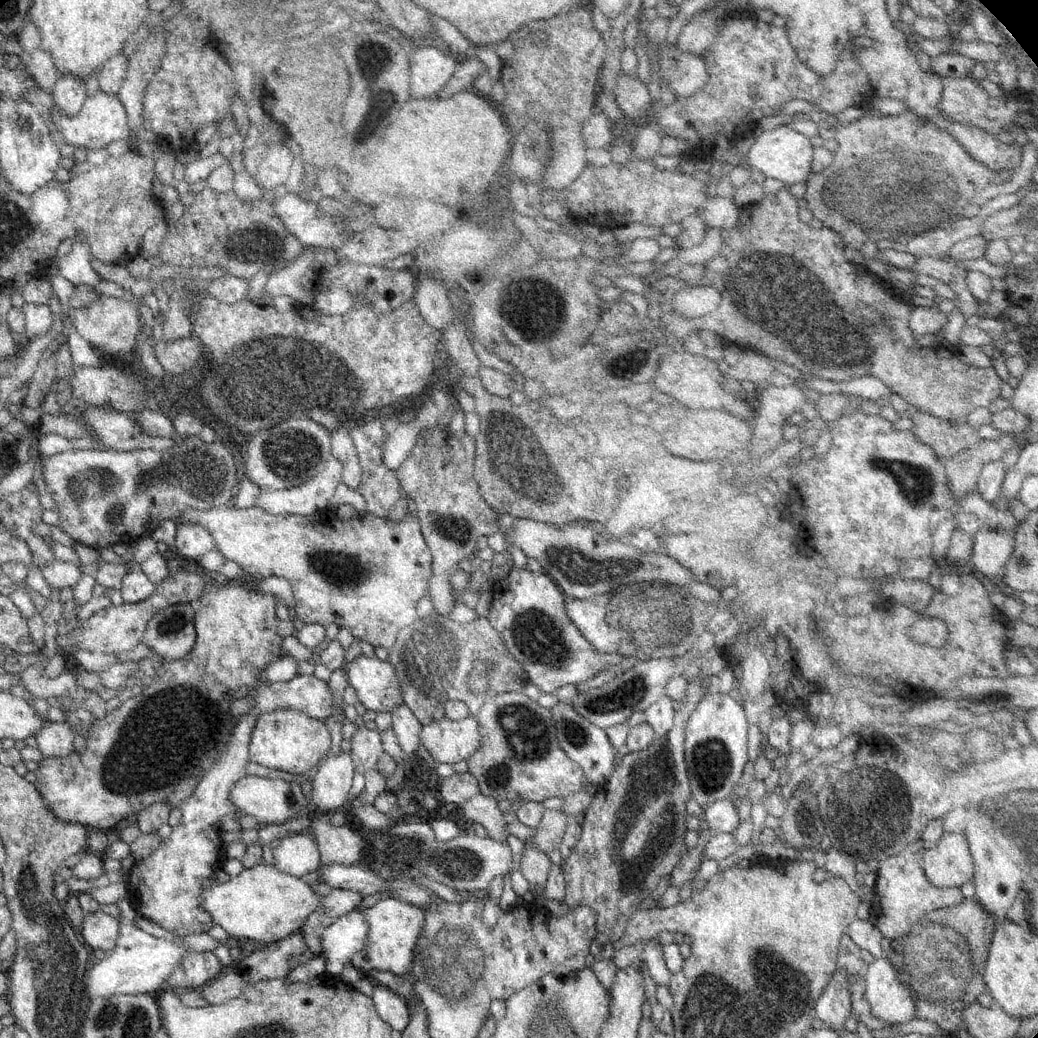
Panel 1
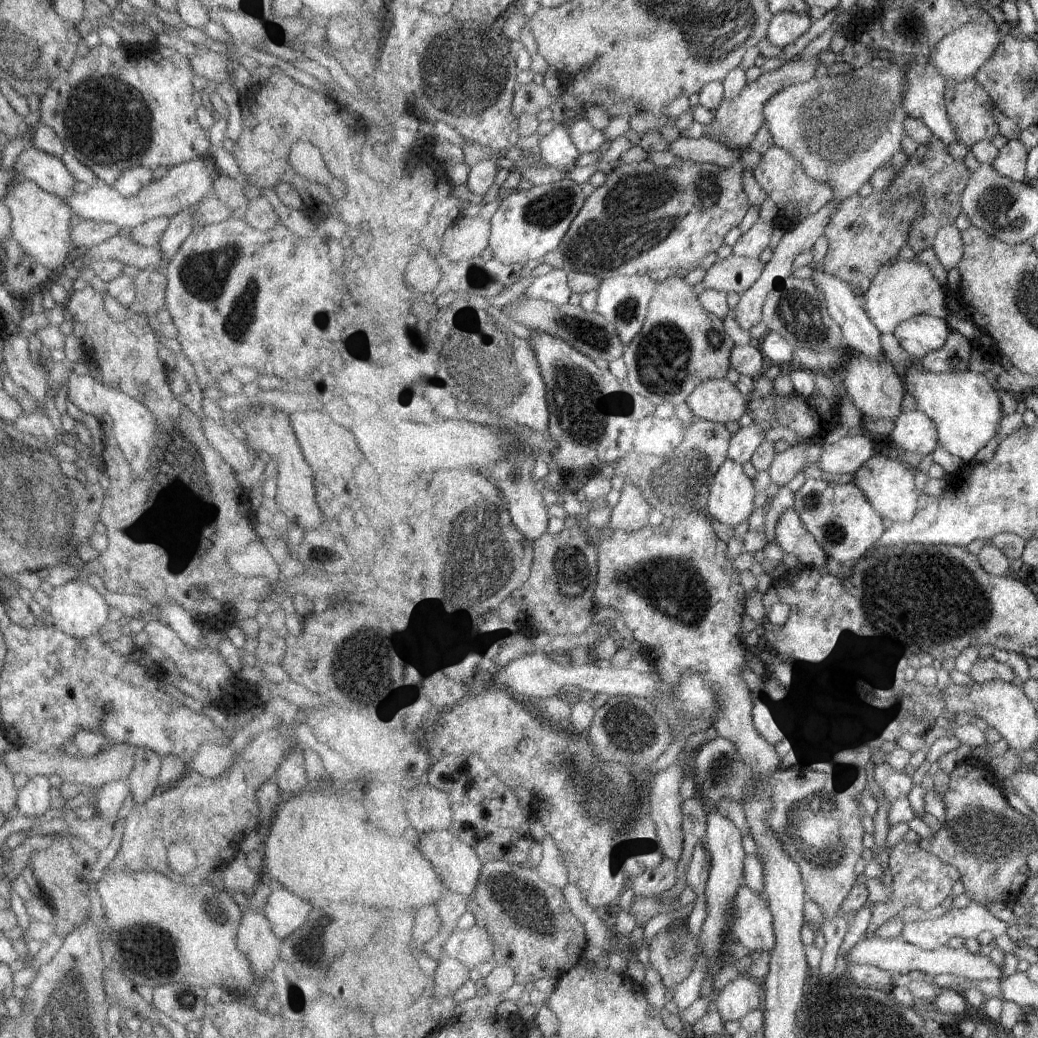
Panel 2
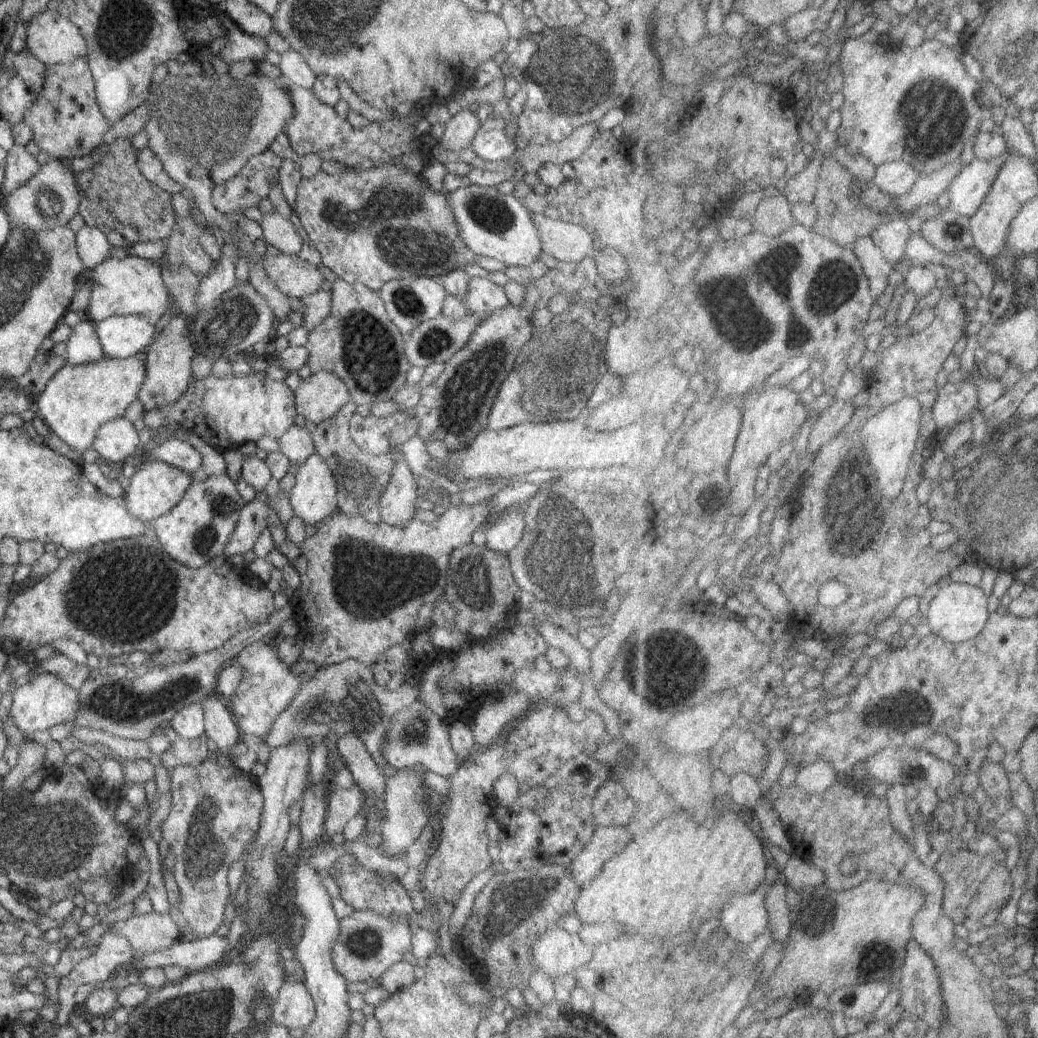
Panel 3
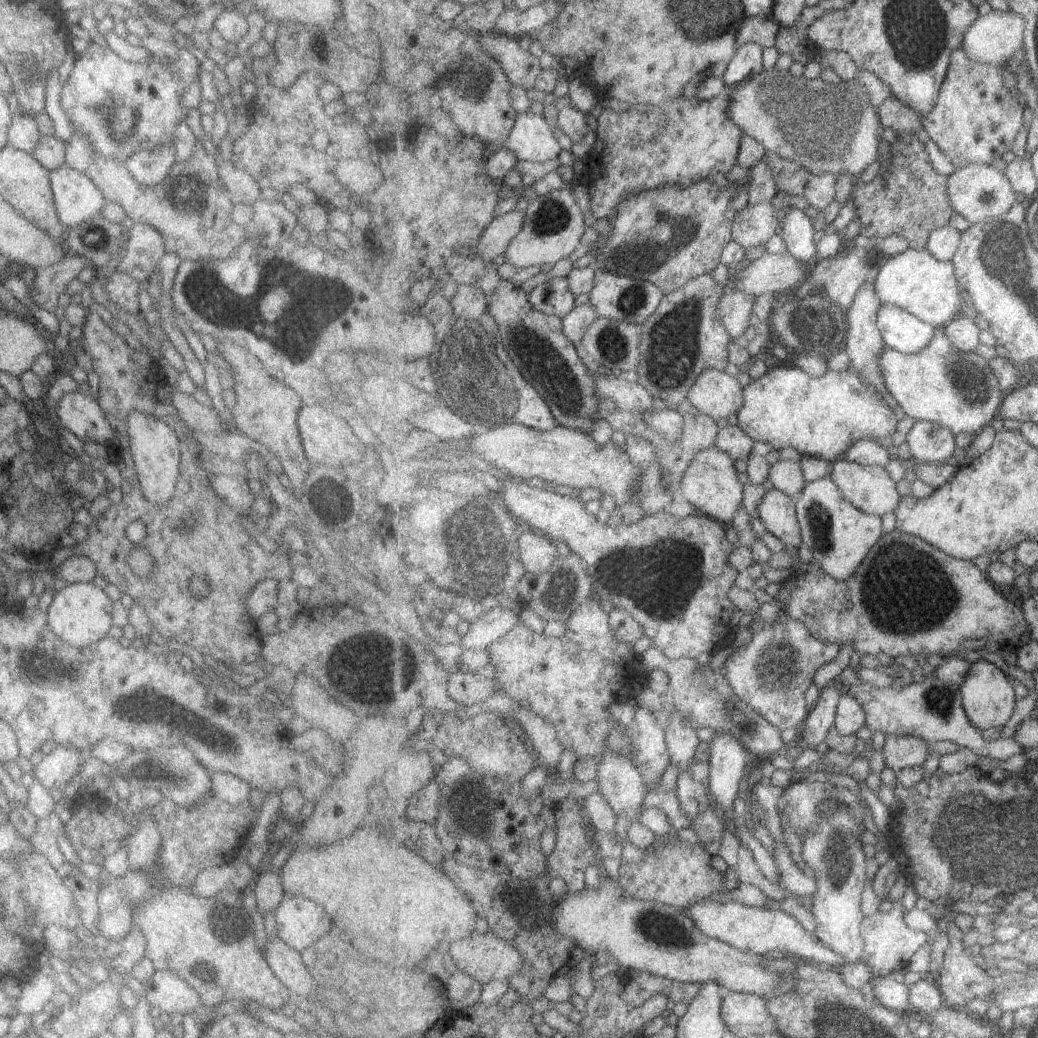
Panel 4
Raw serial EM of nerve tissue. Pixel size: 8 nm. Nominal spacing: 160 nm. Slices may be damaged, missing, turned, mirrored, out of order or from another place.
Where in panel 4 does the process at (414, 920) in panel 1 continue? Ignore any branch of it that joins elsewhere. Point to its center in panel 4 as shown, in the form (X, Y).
(916, 280)

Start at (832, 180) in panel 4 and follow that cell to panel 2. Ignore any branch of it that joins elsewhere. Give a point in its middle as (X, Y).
(797, 196)

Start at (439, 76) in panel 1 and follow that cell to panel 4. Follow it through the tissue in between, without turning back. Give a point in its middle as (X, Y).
(299, 923)

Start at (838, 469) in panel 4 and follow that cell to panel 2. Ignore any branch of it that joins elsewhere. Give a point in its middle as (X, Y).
(890, 485)

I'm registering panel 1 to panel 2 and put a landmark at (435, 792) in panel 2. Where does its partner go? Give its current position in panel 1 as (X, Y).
(393, 263)

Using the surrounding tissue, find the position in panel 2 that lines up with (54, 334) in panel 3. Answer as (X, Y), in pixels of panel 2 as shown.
(983, 334)

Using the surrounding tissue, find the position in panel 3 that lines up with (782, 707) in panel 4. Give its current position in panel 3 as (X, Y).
(255, 707)

